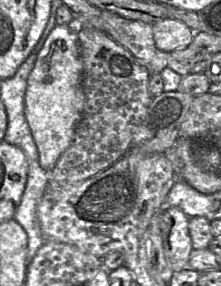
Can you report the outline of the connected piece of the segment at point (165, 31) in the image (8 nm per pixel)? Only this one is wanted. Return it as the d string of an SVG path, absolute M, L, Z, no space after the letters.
M164 18L152 28L156 47L164 52L185 48L193 41L194 31L180 20Z

